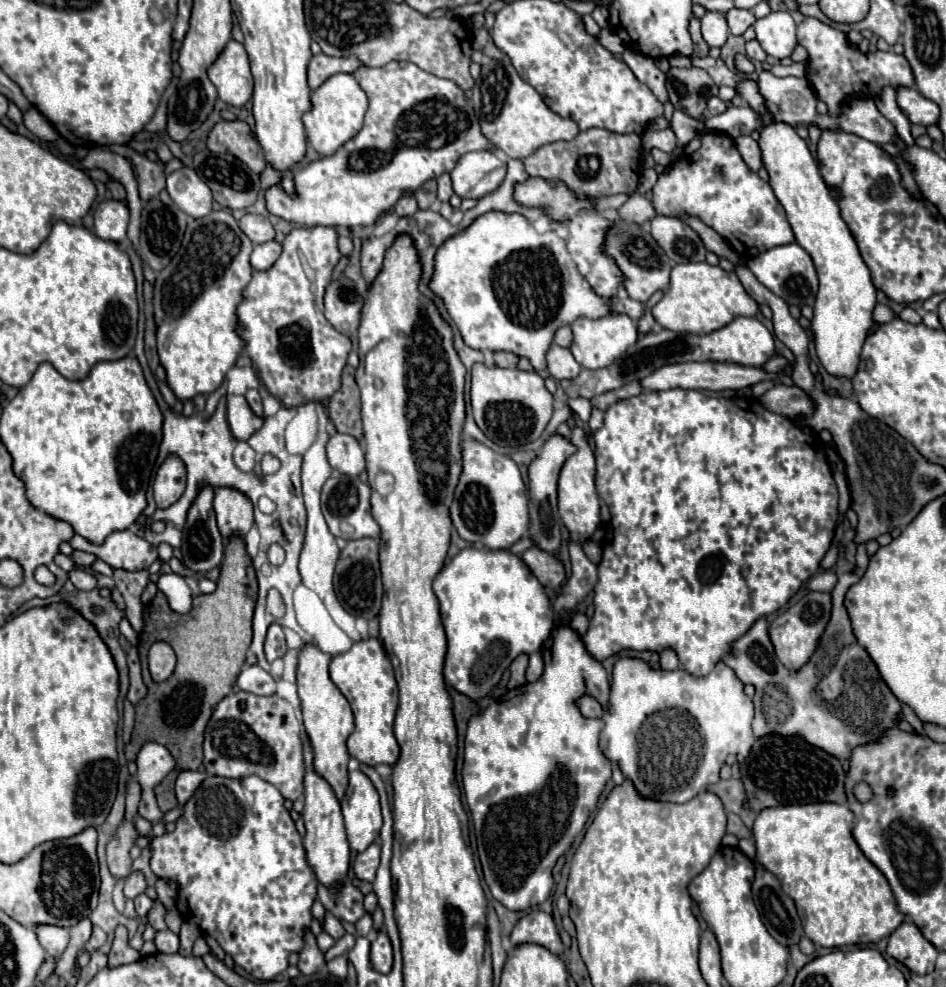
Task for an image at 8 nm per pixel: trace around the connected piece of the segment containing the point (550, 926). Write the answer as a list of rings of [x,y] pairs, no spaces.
[[[533,910],[519,918],[511,932],[511,942],[513,944],[523,944],[523,942],[535,942],[545,948],[549,948],[553,954],[561,956],[563,944],[555,926],[555,920],[551,914],[543,910]]]

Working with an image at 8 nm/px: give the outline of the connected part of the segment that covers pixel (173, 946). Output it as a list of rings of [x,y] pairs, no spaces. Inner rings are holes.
[[[163,930],[163,932],[157,932],[155,944],[157,944],[159,952],[163,952],[163,954],[175,954],[179,950],[179,936],[173,934],[171,930]]]

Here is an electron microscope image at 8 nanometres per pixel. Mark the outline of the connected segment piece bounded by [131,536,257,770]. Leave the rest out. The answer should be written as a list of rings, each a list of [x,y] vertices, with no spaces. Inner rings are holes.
[[[229,536],[229,542],[227,542],[227,546],[225,546],[225,560],[223,560],[223,564],[221,564],[221,576],[219,576],[219,580],[217,580],[217,590],[213,592],[213,594],[197,594],[195,596],[195,600],[193,600],[193,608],[187,612],[187,614],[177,614],[175,610],[171,610],[171,606],[169,606],[169,600],[165,598],[165,594],[163,592],[157,592],[157,596],[151,600],[151,604],[149,604],[149,610],[147,610],[147,614],[145,614],[145,628],[143,628],[143,634],[139,636],[139,656],[141,656],[141,664],[145,666],[143,668],[143,682],[145,682],[145,686],[149,688],[149,692],[147,692],[147,696],[135,706],[135,714],[137,714],[137,718],[135,718],[135,728],[133,728],[133,734],[131,734],[131,742],[159,742],[159,732],[161,732],[161,736],[165,738],[165,740],[169,740],[169,742],[163,742],[163,746],[167,748],[167,750],[171,750],[171,754],[173,754],[173,758],[175,758],[175,768],[177,770],[181,770],[181,768],[193,768],[193,770],[197,770],[199,766],[201,766],[201,762],[203,762],[203,732],[205,732],[205,726],[207,726],[207,722],[209,722],[209,718],[211,718],[211,714],[213,714],[213,708],[217,706],[217,702],[221,700],[221,698],[225,698],[229,692],[231,692],[231,688],[233,688],[233,684],[235,684],[235,680],[237,680],[237,676],[239,676],[239,672],[241,672],[241,666],[243,666],[243,662],[245,662],[245,652],[247,652],[247,648],[251,646],[251,620],[253,620],[253,608],[255,608],[255,600],[257,600],[257,584],[255,584],[255,574],[253,574],[253,562],[251,562],[251,556],[247,554],[247,548],[245,548],[245,540],[241,538],[241,536]],[[157,640],[165,640],[173,650],[175,650],[175,654],[177,654],[177,666],[175,666],[175,672],[167,678],[167,680],[163,680],[163,682],[153,682],[153,678],[151,678],[151,674],[149,674],[149,670],[147,670],[147,652],[145,652],[145,648],[149,648],[153,642],[157,642]]]

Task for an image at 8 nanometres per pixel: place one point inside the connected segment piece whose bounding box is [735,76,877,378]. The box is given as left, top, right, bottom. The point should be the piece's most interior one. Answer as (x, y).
(846, 298)

